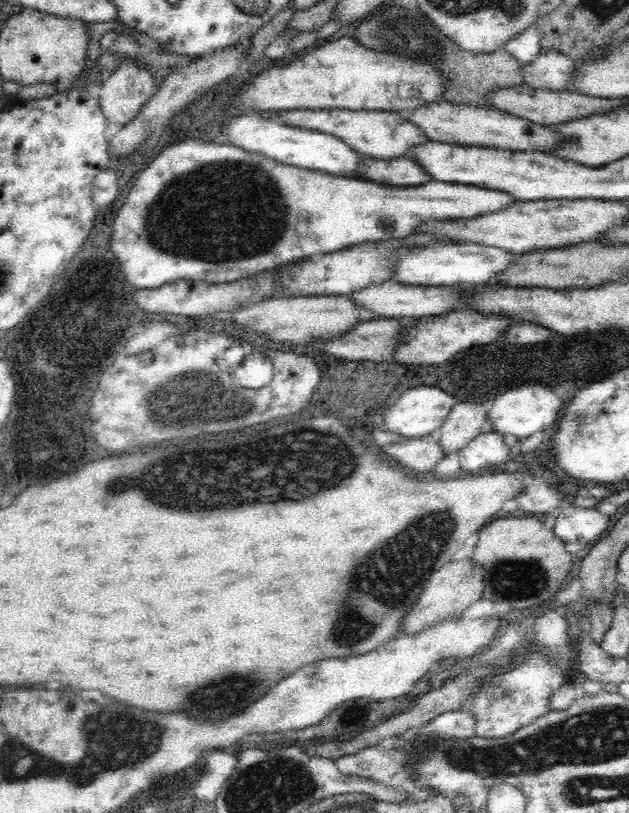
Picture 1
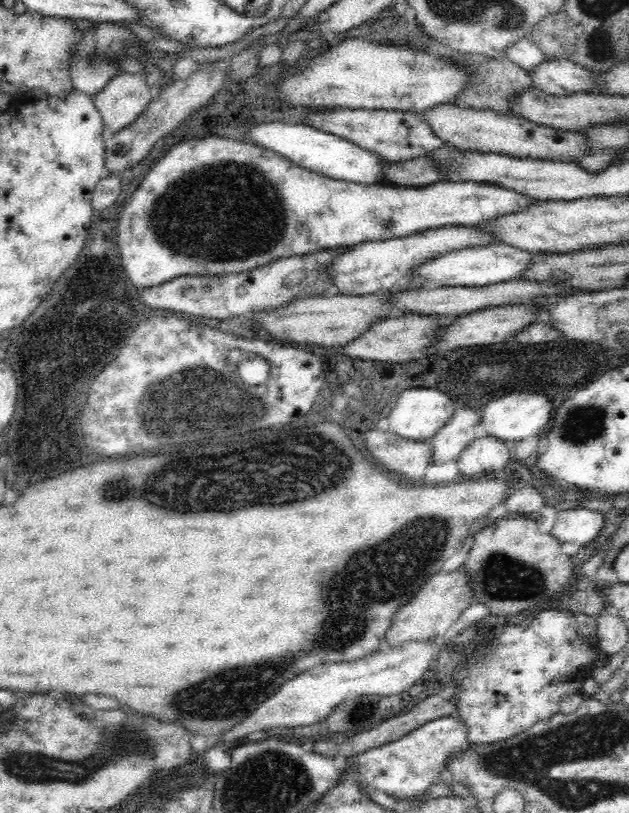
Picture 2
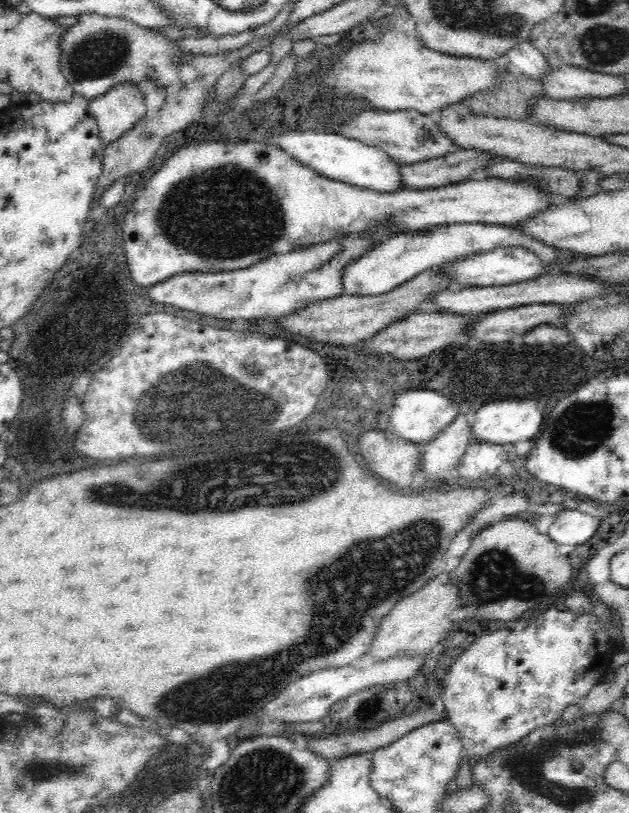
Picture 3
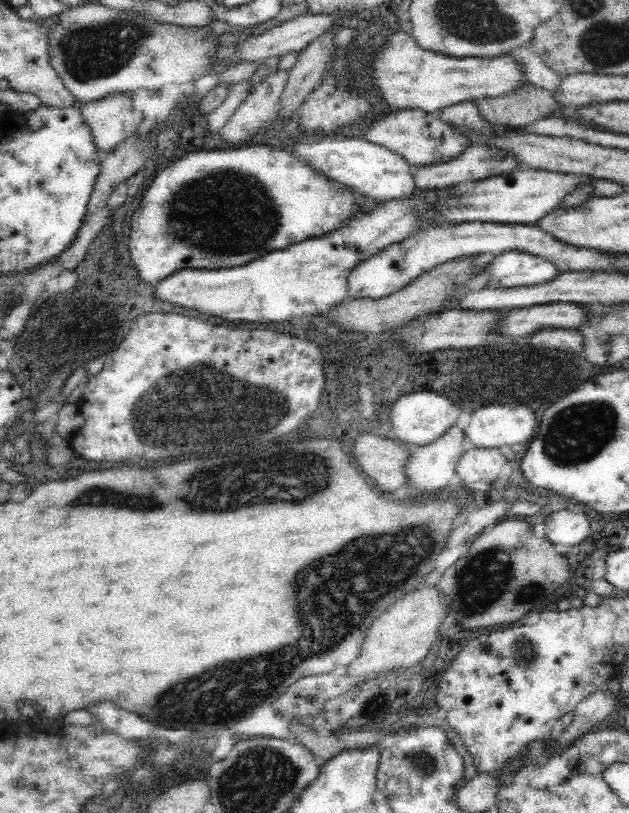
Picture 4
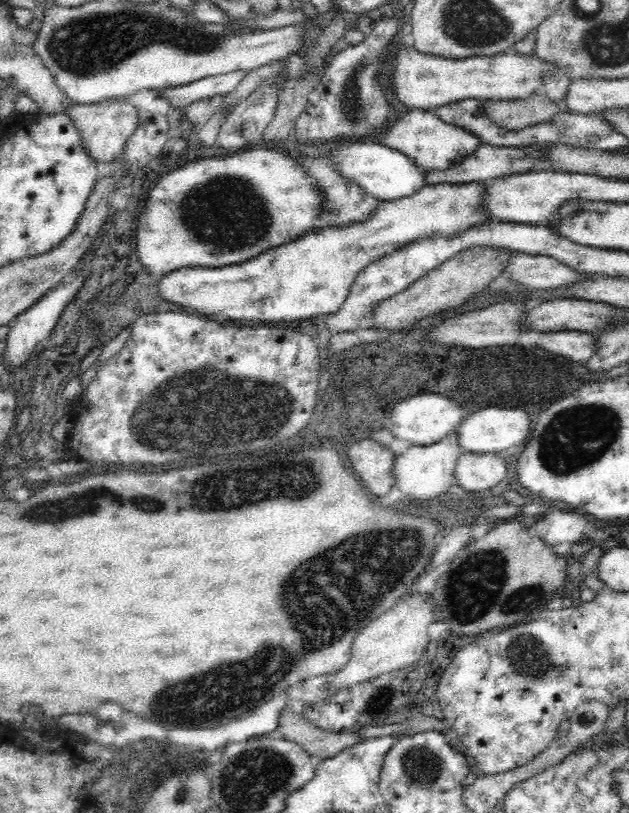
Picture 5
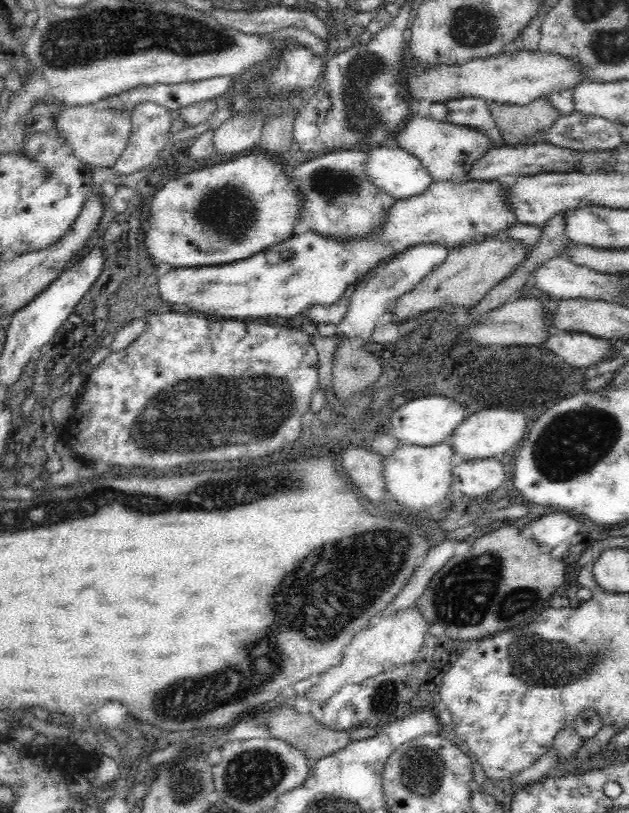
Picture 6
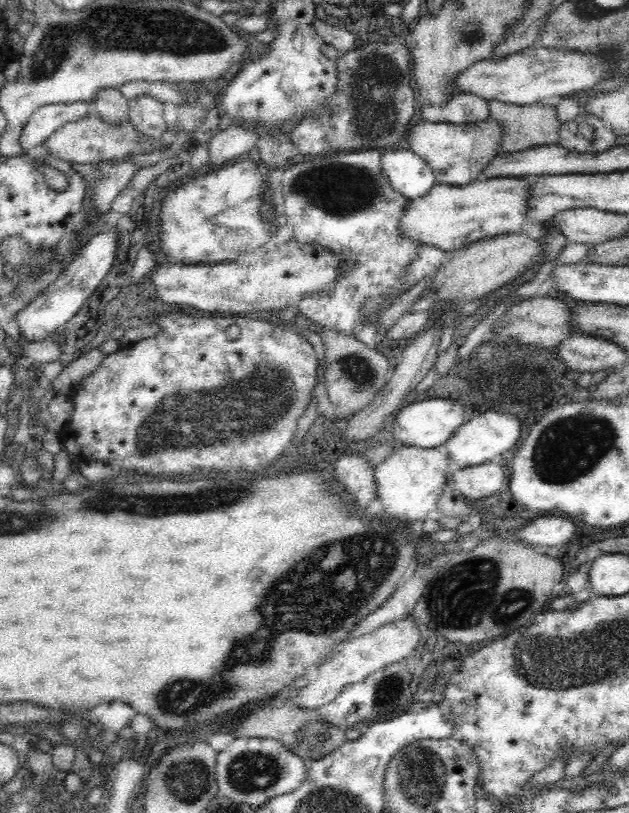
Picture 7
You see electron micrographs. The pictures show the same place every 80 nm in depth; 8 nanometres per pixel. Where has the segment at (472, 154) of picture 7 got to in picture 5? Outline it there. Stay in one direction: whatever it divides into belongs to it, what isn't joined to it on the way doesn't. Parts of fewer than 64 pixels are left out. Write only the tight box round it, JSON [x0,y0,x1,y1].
[381,109,482,173]

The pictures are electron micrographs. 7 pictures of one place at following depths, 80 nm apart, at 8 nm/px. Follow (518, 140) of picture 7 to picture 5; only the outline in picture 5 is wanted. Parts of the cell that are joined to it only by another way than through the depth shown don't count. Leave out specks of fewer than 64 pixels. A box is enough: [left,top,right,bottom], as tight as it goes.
[482,92,563,132]

